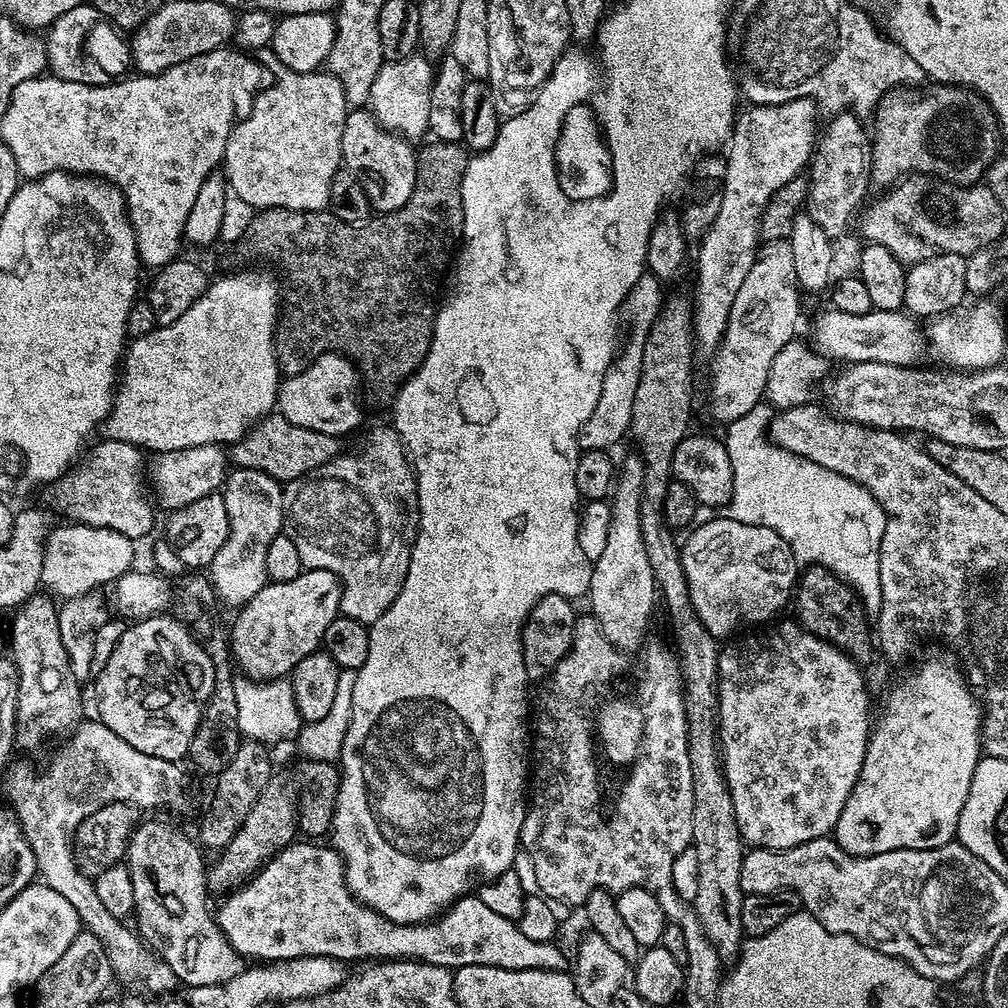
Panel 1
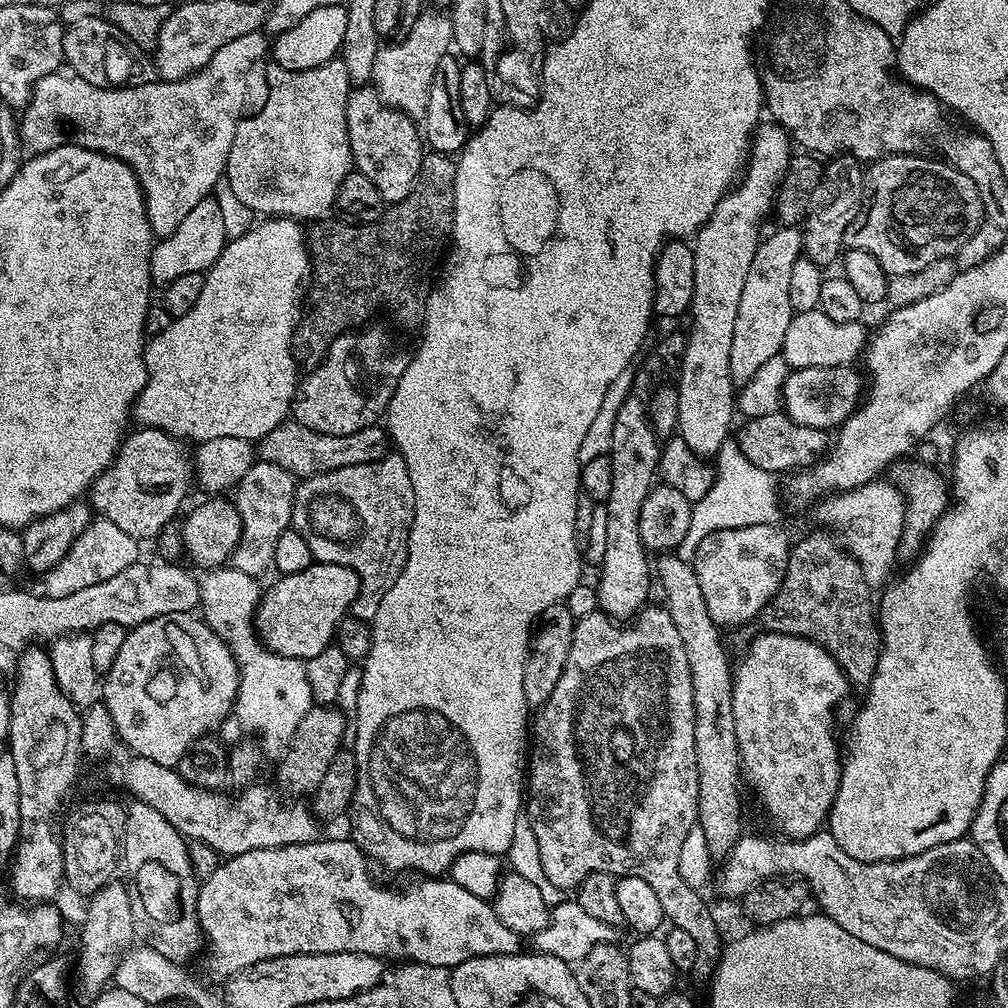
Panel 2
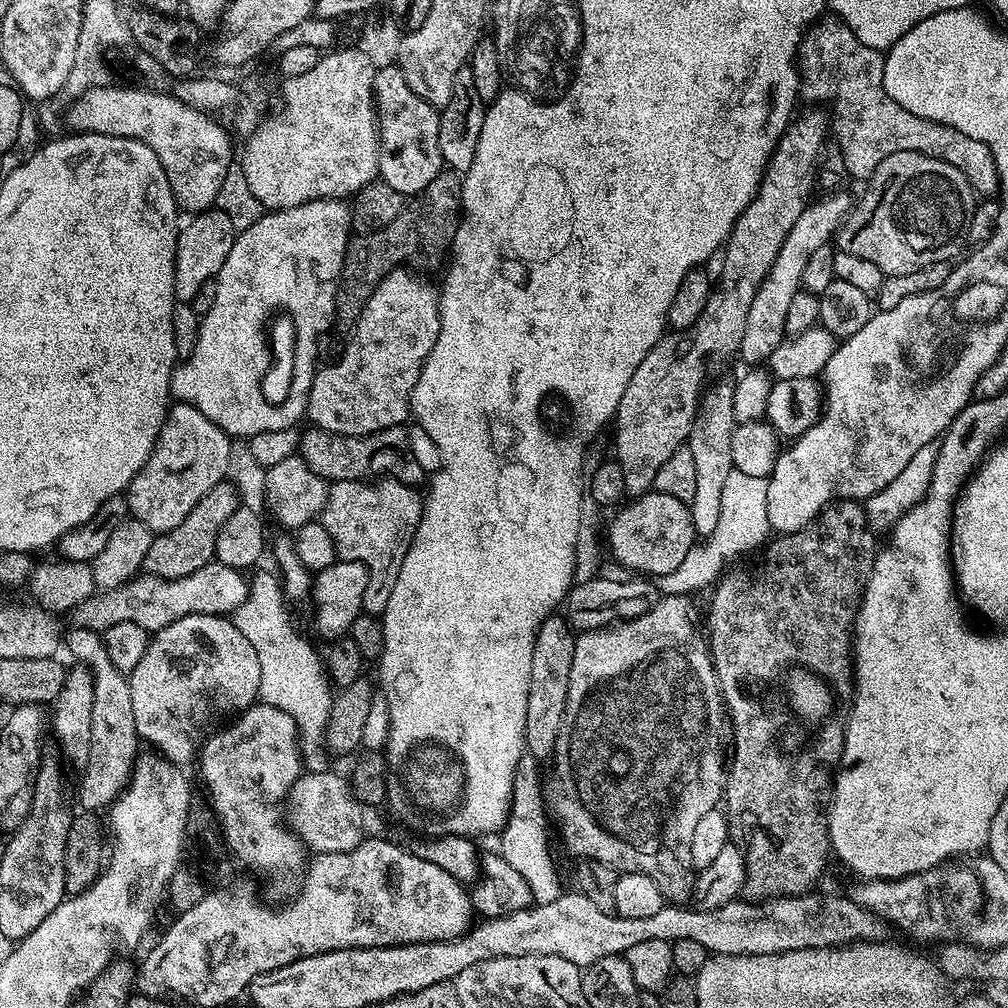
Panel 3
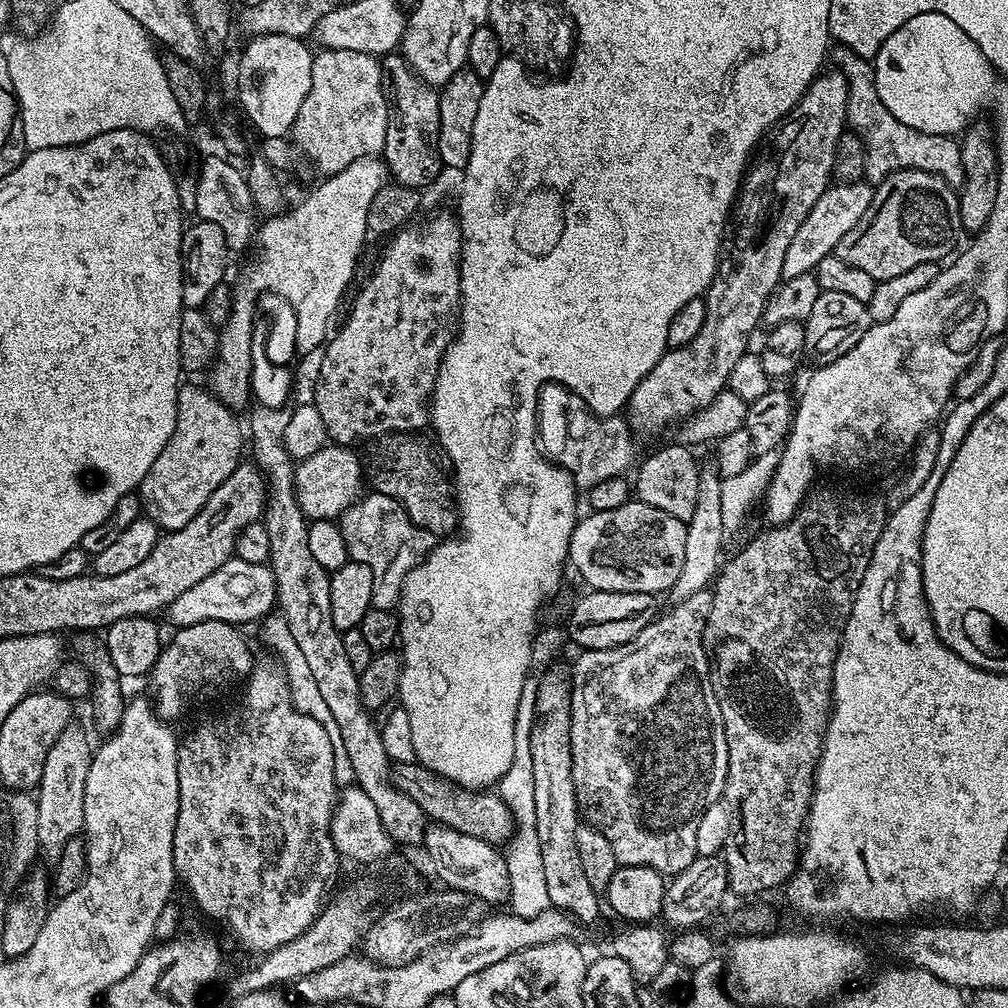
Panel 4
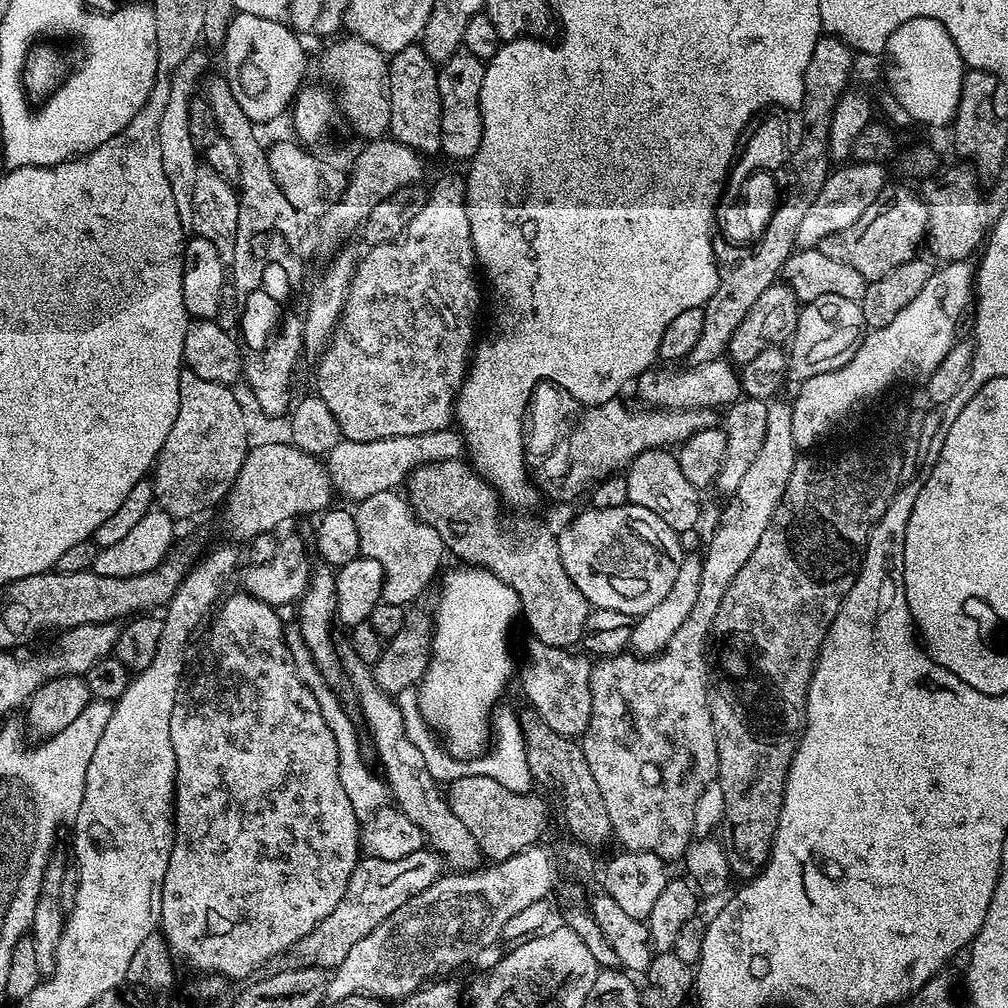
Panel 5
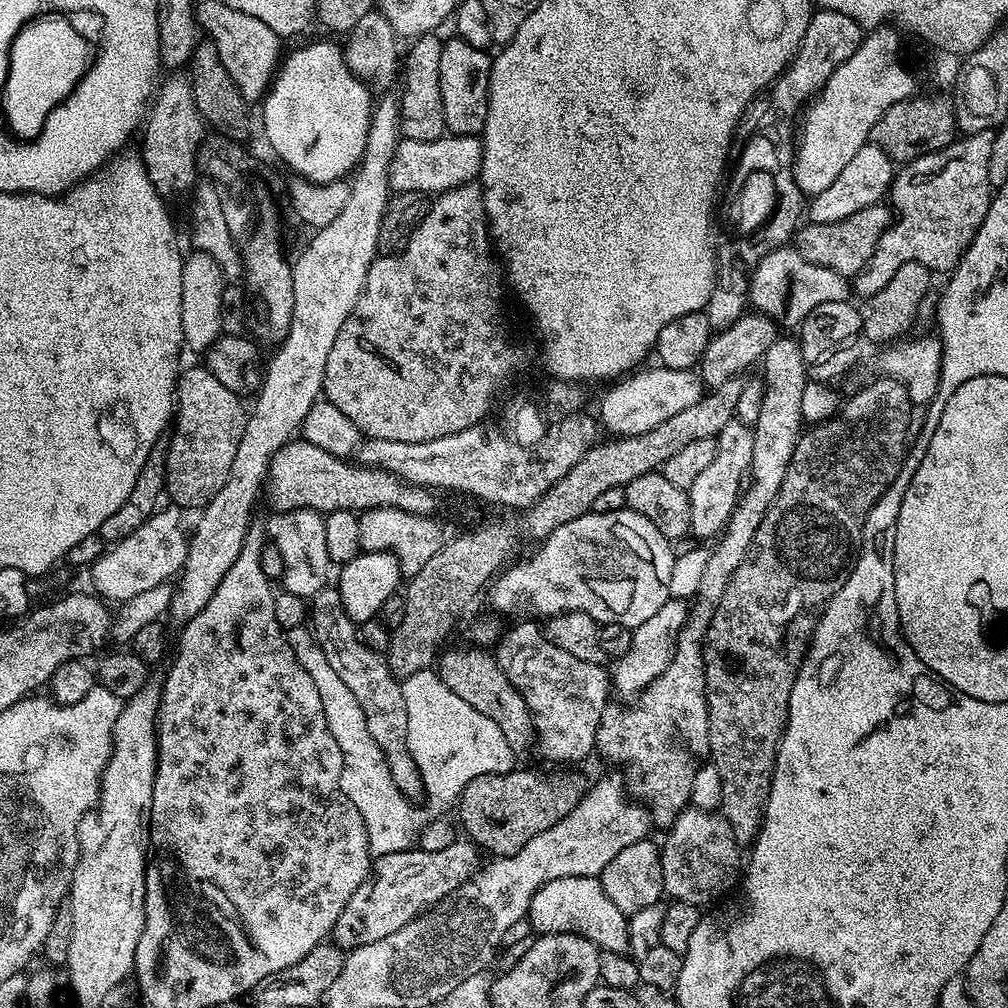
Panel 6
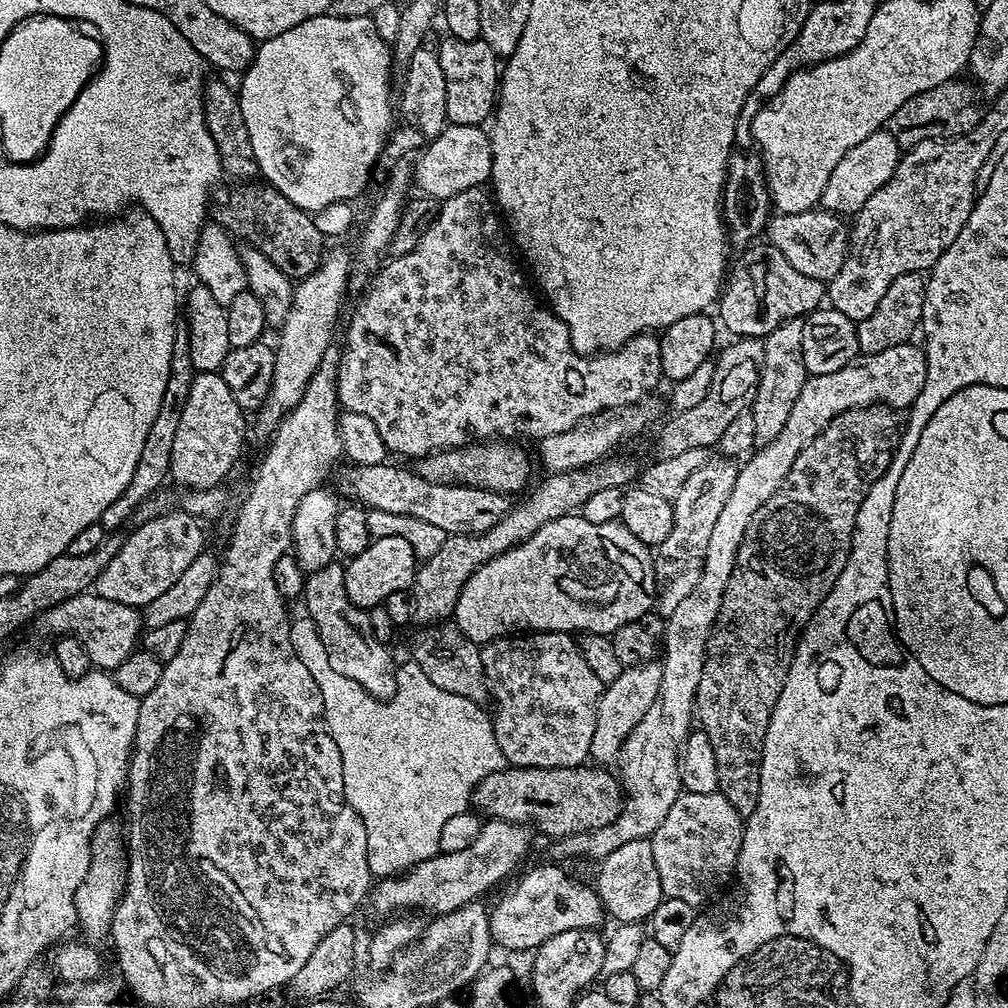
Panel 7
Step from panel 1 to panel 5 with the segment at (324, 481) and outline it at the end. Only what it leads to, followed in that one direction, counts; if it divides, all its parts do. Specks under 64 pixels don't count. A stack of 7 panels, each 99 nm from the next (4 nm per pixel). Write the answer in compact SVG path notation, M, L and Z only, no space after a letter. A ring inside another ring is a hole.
M399 491L374 494L359 501L354 508L358 522L358 542L364 556L382 562L384 585L381 601L385 604L412 606L428 588L428 583L441 571L440 563L446 557L442 538L430 526L420 523ZM400 495L400 496L399 496ZM440 568L440 569L439 569Z

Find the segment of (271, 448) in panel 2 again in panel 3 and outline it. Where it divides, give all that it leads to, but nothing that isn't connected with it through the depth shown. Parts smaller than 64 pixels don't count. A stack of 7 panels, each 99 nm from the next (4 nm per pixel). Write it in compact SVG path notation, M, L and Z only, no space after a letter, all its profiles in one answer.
M399 427L378 430L374 434L362 434L361 436L335 436L333 432L322 432L319 430L308 430L305 436L301 435L298 440L298 456L303 460L305 466L314 474L323 477L326 482L338 480L366 480L375 481L377 478L391 478L400 480L404 484L419 485L419 480L425 479L424 472L416 460L411 460L404 453L404 436Z

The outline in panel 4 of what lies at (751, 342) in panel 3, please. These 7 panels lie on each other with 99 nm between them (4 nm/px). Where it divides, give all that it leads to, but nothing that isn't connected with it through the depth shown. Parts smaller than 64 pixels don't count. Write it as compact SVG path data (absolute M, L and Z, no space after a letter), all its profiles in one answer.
M867 182L855 184L833 183L824 193L818 202L814 202L814 210L806 214L806 222L798 226L798 234L790 238L790 246L786 250L786 258L782 261L781 277L784 280L798 278L798 274L812 272L822 262L822 258L833 255L842 238L842 234L854 230L858 218L866 214L866 206L872 201L873 185Z

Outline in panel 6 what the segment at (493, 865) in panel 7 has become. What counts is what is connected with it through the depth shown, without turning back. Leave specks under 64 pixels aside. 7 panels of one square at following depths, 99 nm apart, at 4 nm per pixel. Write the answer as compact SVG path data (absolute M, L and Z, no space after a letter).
M458 838L446 850L421 850L419 846L406 852L375 857L366 879L354 890L346 910L338 914L331 939L337 948L361 948L394 930L402 930L406 922L445 900L455 888L465 884L481 867L481 853L471 839Z

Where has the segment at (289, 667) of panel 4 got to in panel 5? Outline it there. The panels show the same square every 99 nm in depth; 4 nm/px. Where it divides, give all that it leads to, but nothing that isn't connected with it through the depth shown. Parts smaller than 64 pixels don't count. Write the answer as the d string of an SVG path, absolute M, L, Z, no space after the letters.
M294 660L294 666L296 667L298 678L302 678L302 682L310 690L310 694L315 695L319 708L322 710L322 718L325 719L326 726L329 727L331 734L334 735L335 745L338 749L338 772L342 788L347 798L350 799L350 804L353 806L357 817L367 818L387 803L387 785L364 762L358 742L358 734L350 716L340 704L336 696L338 694L325 683L320 671L314 666L314 662L312 660L304 660L303 662Z

